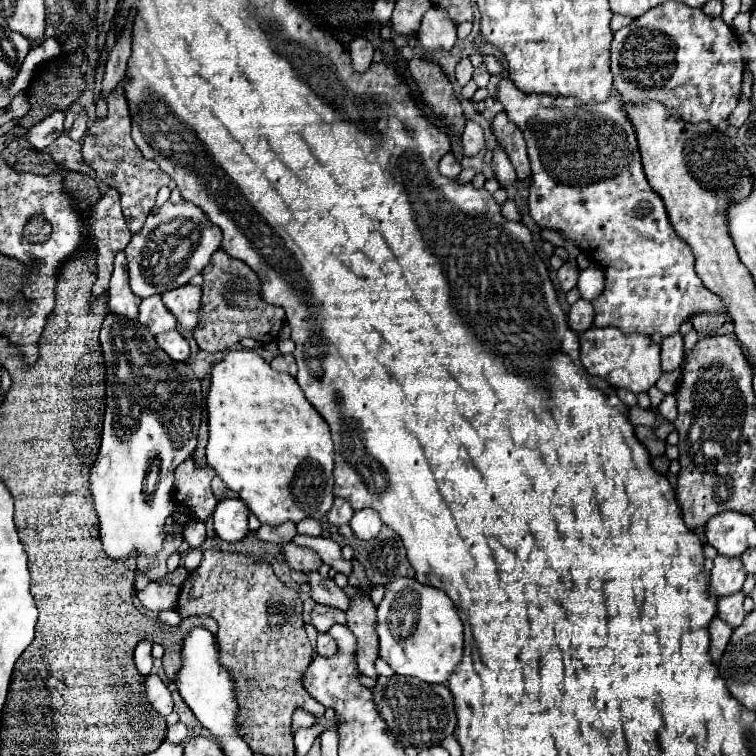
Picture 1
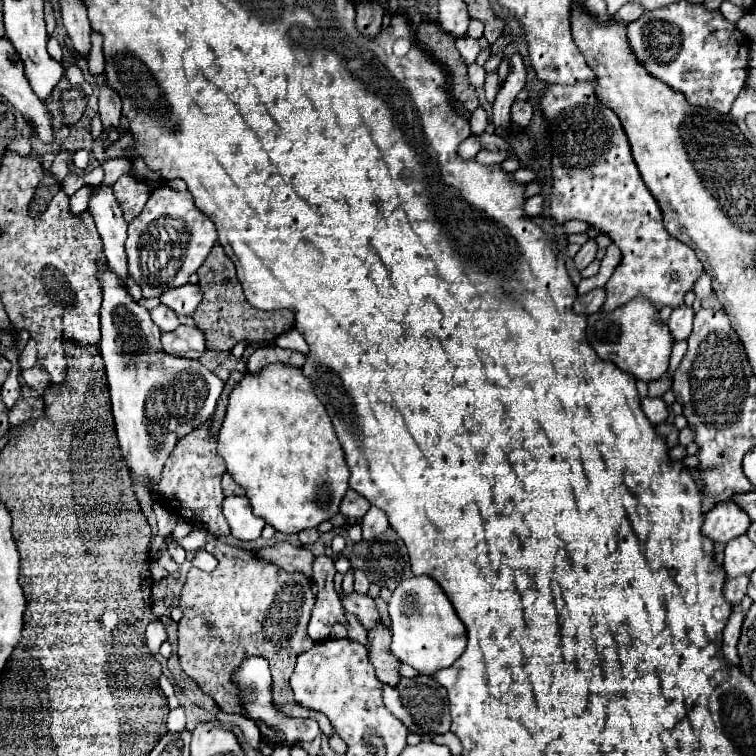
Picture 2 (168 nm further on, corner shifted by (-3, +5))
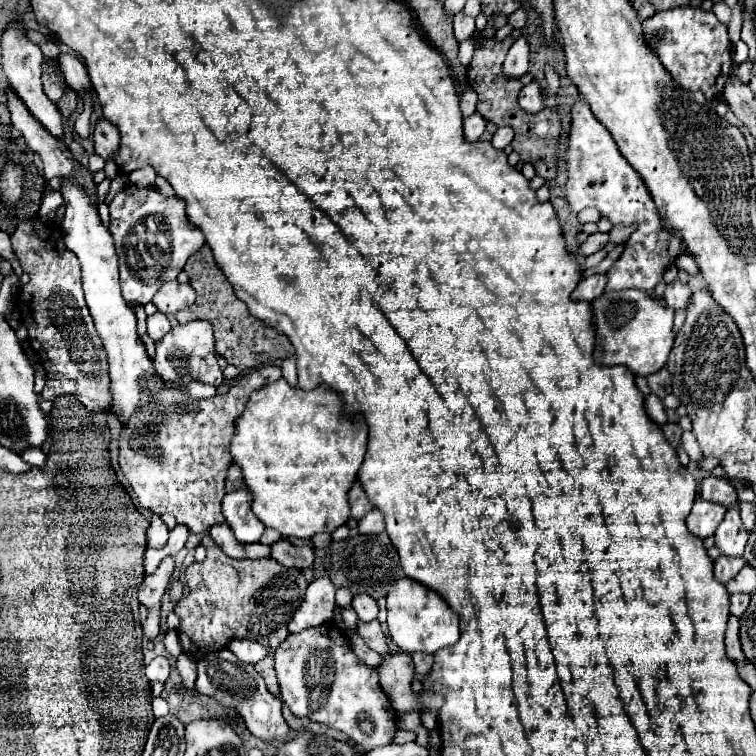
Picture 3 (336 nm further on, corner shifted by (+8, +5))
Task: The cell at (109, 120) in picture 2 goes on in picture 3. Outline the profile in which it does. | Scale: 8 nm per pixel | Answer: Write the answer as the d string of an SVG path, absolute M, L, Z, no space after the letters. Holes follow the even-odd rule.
M100 118L94 130L94 148L96 154L102 156L106 162L112 160L112 154L116 154L120 148L120 140L118 140L118 130L116 126L110 126L110 122L106 118Z

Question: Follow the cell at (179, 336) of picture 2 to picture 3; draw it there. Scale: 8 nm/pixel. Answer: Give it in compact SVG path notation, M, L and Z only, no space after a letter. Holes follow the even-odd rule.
M194 320L184 326L172 328L162 342L156 344L156 360L154 360L156 374L164 382L178 382L178 384L190 384L194 380L206 382L212 386L220 386L224 382L222 370L218 366L218 354L214 348L214 330L212 324L206 320Z

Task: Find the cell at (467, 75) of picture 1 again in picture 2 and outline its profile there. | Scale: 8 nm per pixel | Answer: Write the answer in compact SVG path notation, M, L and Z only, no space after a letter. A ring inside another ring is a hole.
M463 36L463 38L459 38L457 40L457 50L459 50L459 54L461 54L461 58L465 60L465 64L467 66L471 66L473 62L475 62L475 58L477 58L477 54L479 54L479 42L475 40L475 38L469 38L469 36Z

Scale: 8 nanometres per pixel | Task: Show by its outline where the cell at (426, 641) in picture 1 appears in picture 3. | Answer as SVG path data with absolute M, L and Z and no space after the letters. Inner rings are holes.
M402 578L392 586L392 590L386 596L388 600L388 630L390 638L396 646L412 652L426 652L434 654L436 650L444 646L452 646L460 638L460 626L458 626L458 614L448 606L448 602L434 590L426 588L424 584Z

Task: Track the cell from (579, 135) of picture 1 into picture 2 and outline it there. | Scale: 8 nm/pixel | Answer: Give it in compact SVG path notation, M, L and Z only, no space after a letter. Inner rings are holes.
M587 82L587 84L575 84L575 86L549 84L549 86L545 86L545 88L541 90L541 94L539 94L539 98L537 98L537 108L541 110L541 114L543 114L545 122L547 122L547 128L549 128L547 138L549 138L549 144L553 146L553 150L551 150L551 174L553 174L553 178L551 178L549 216L551 216L551 220L553 220L555 224L567 222L567 220L585 220L591 228L595 228L595 230L607 234L607 236L613 240L613 244L619 246L623 258L621 258L621 264L615 268L613 276L609 278L609 282L605 284L607 300L605 300L605 304L603 304L603 308L601 308L603 312L611 312L611 310L615 310L615 308L619 308L619 306L623 306L623 304L627 304L627 302L631 302L631 300L635 300L635 298L645 298L645 300L649 300L649 302L653 304L653 308L657 308L657 310L661 310L663 306L669 306L669 308L675 310L675 308L683 306L685 294L693 290L693 284L695 284L697 278L703 274L703 264L699 262L699 258L695 256L695 252L693 252L687 244L679 242L677 238L673 238L673 236L665 230L665 226L663 226L663 216L661 216L661 210L659 210L659 204L655 202L655 198L653 198L651 192L647 190L647 186L645 186L645 182L643 182L643 178L641 178L641 174L639 174L639 168L637 168L637 164L633 162L631 146L629 146L629 140L627 140L627 134L625 134L625 130L623 130L623 126L621 126L619 116L617 116L611 108L603 106L603 102L597 98L597 94L595 94L593 88L595 88L595 86L589 84L589 82Z

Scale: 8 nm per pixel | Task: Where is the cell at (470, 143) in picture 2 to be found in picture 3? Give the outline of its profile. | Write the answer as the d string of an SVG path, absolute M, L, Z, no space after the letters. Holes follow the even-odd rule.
M478 112L464 118L464 134L470 138L470 142L476 142L484 130L486 130L486 120Z

